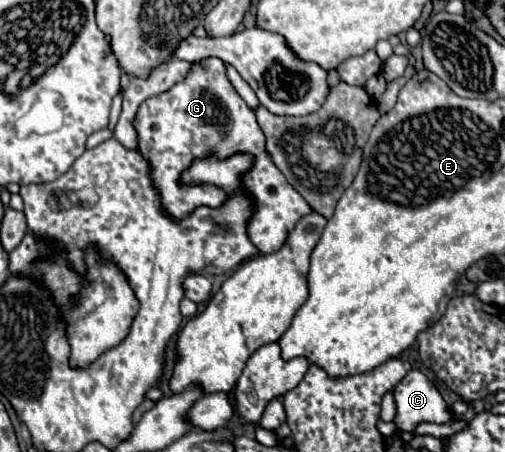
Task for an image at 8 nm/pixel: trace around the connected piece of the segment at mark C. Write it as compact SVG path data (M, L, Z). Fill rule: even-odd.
M411 370L397 386L395 386L395 402L397 416L395 424L403 432L413 432L421 422L451 422L453 414L429 378Z

